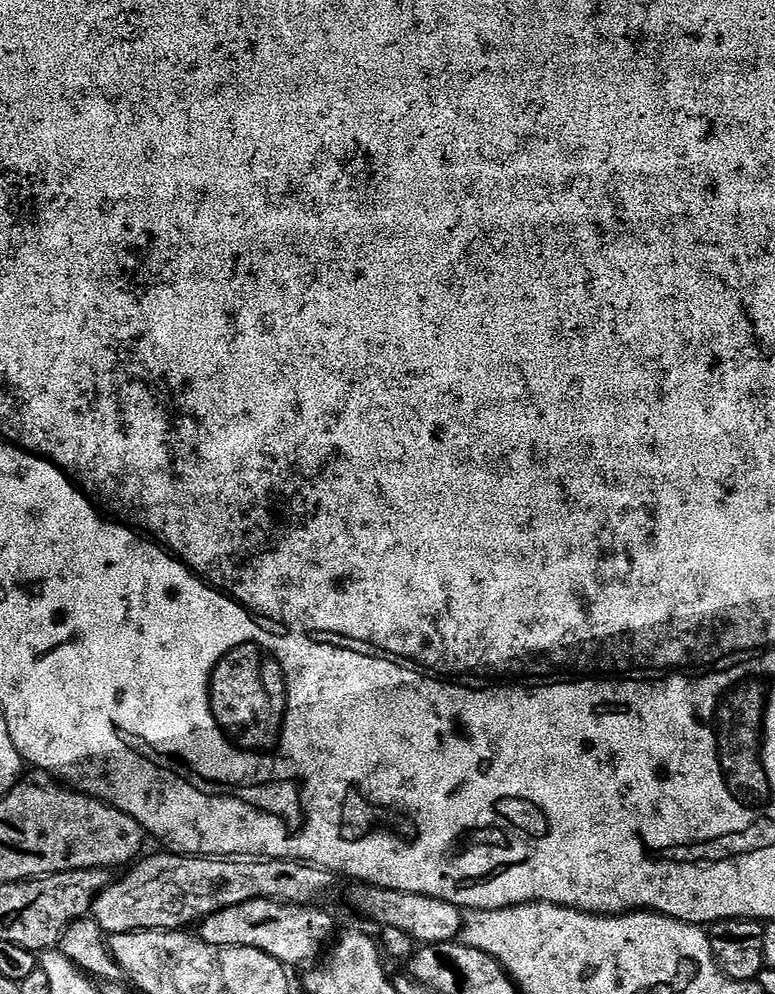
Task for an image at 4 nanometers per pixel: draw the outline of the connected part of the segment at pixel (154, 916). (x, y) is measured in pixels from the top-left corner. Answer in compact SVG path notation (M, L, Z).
M167 850L161 853L161 856L145 855L139 862L133 863L121 880L113 879L92 903L90 915L109 937L131 932L184 930L189 926L199 925L201 920L205 920L217 910L226 910L226 906L238 906L251 900L280 900L284 904L315 905L319 901L316 899L331 886L332 880L334 881L333 873L299 860L181 856Z

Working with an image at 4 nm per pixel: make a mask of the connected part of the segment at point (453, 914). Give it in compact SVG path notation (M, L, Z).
M371 886L353 888L356 889L352 892L352 904L362 915L369 916L374 923L384 928L406 930L406 934L410 934L410 938L414 938L417 945L450 942L456 940L464 931L465 913L445 900Z

